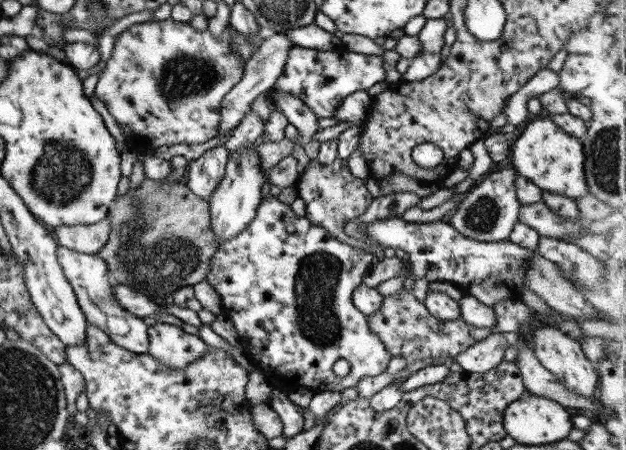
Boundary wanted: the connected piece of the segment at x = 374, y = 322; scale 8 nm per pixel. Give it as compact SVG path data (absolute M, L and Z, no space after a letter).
M408 286L392 296L384 296L378 312L367 317L367 321L370 332L385 344L384 348L391 358L401 356L407 363L431 360L427 367L439 365L449 367L456 362L459 354L466 352L476 343L469 326L462 318L450 322L437 319L417 300Z

